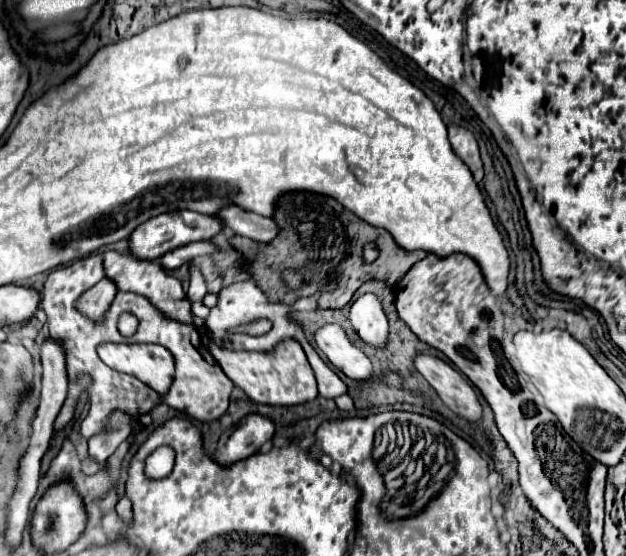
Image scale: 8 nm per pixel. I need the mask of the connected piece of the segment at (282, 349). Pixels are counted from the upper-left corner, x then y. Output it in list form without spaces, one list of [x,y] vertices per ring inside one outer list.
[[[212,341],[208,343],[208,347],[218,363],[226,363],[226,373],[230,381],[256,403],[290,407],[314,401],[318,397],[318,385],[312,367],[296,341],[282,341],[282,345],[278,345],[274,353],[238,353],[212,345]]]

